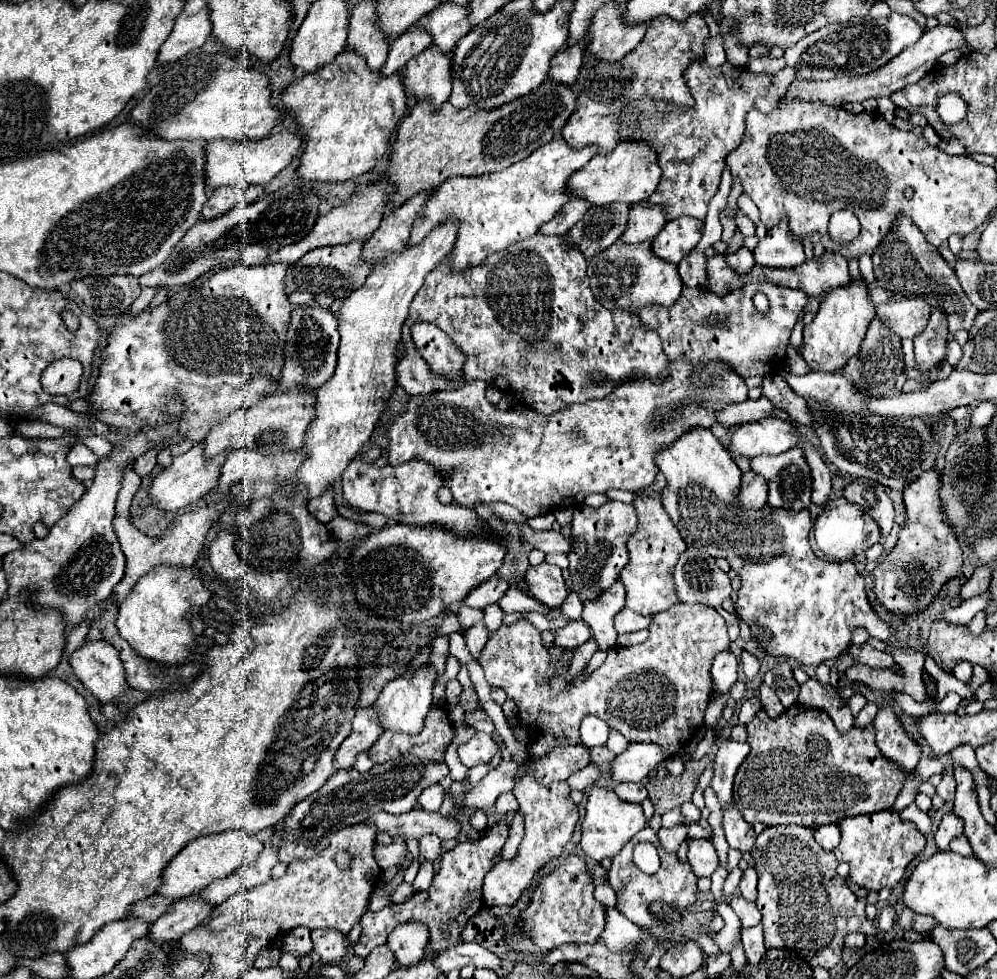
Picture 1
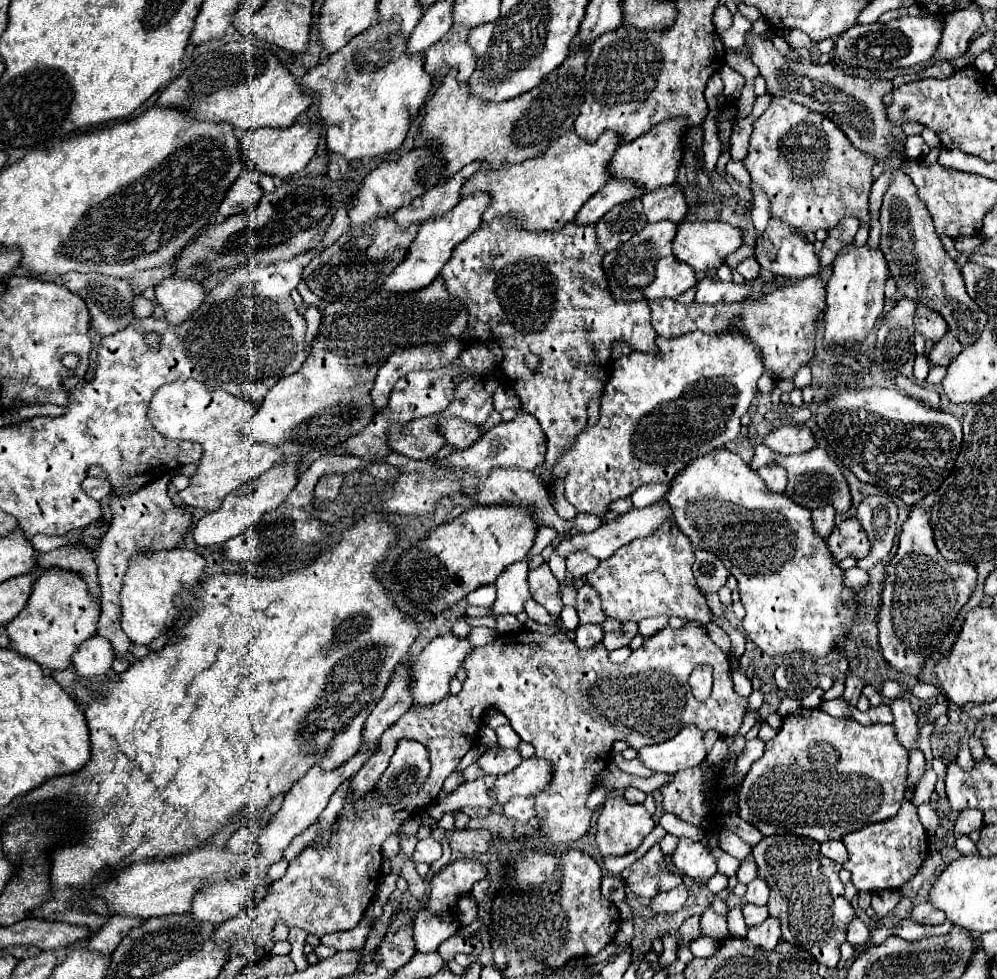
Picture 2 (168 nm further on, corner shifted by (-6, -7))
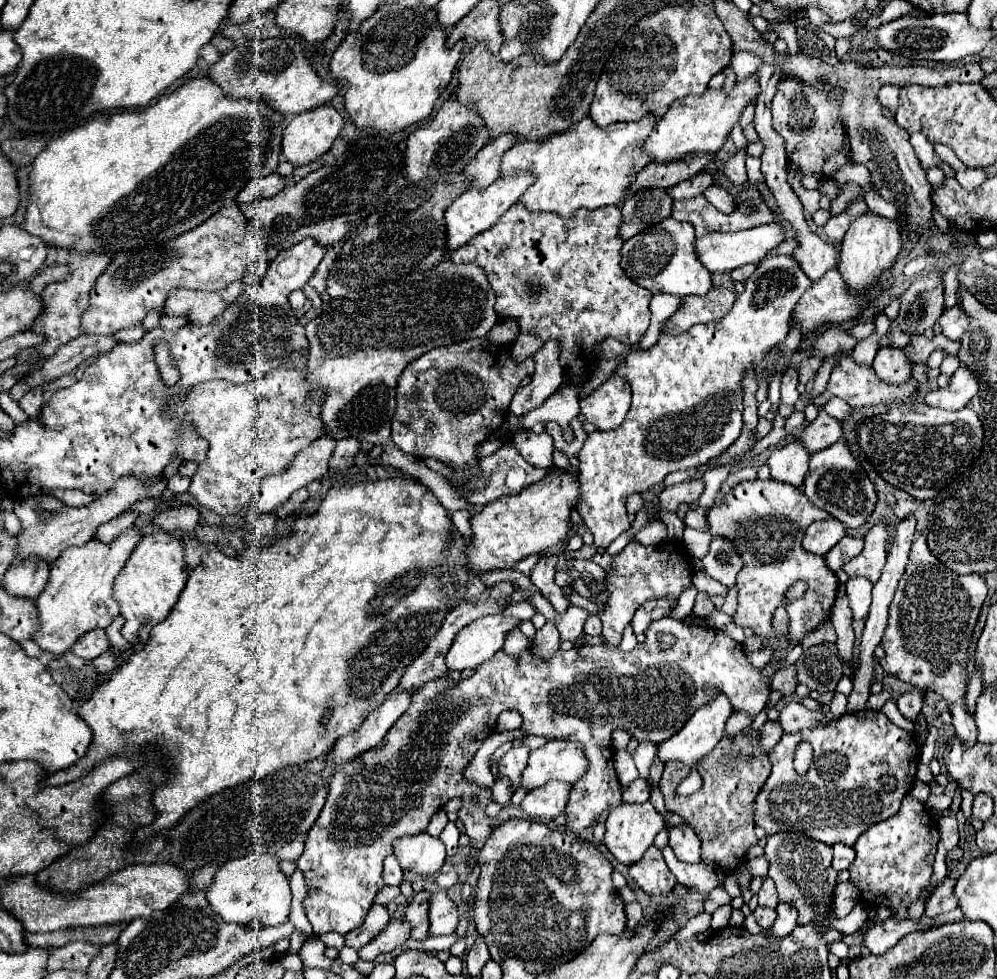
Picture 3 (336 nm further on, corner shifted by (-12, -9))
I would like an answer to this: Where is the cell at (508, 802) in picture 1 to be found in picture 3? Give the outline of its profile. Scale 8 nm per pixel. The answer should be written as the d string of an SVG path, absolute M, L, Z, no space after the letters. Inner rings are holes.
M552 780L548 784L544 784L542 788L534 788L524 798L520 808L522 808L526 818L552 820L552 818L556 818L556 816L560 816L564 812L568 796L570 796L570 790L572 790L570 782Z

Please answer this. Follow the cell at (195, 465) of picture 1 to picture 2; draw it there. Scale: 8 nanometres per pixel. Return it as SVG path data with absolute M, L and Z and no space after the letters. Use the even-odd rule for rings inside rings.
M198 380L164 384L154 394L148 418L156 431L168 439L198 442L204 450L196 464L196 474L190 478L190 486L180 492L186 506L216 510L232 490L264 474L282 458L282 454L276 454L272 446L260 446L260 442L244 442L244 438L240 438L240 430L252 414L256 414L256 406L248 406L248 402L240 402L240 398L224 390L210 390Z

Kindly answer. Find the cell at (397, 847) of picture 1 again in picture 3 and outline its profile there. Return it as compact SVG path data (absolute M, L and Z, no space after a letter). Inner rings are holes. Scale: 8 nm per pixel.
M438 890L430 898L430 934L454 934L458 926L458 912L456 904L446 896L444 890Z

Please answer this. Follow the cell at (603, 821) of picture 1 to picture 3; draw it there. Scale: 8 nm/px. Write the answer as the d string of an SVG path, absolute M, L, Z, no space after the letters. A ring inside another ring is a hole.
M650 802L644 804L620 804L614 810L610 810L606 818L606 836L604 844L614 854L614 858L622 864L634 864L642 858L642 854L652 846L656 834L664 828L664 818Z

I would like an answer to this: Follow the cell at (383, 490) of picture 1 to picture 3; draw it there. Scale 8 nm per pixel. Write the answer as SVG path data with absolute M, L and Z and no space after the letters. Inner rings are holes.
M518 430L512 436L512 444L518 444L518 450L522 456L538 466L538 468L552 468L552 452L554 452L554 440L550 434L534 434L532 430Z

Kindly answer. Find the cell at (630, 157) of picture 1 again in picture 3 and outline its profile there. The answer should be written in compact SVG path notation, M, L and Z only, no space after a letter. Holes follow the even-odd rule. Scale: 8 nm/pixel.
M754 72L738 80L730 92L708 88L700 96L686 96L682 100L676 100L666 112L666 116L656 122L656 128L646 140L644 150L652 154L656 162L678 160L682 156L688 156L690 152L716 152L728 140L744 108L750 102L754 102L758 94L760 94L760 82L758 82L758 74Z

